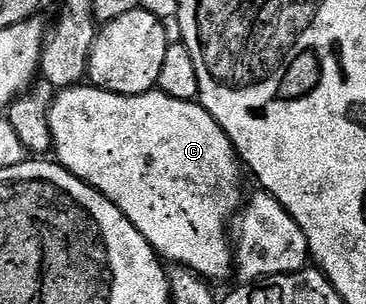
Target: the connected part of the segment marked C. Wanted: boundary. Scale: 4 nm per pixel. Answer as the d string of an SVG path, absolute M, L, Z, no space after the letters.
M77 85L61 90L53 98L48 120L54 155L60 166L102 192L146 237L161 260L189 267L195 275L209 281L233 278L230 224L246 199L244 179L240 176L242 164L230 137L205 107L196 101L178 101L178 97L170 97L159 89L141 95L119 95L101 87Z

